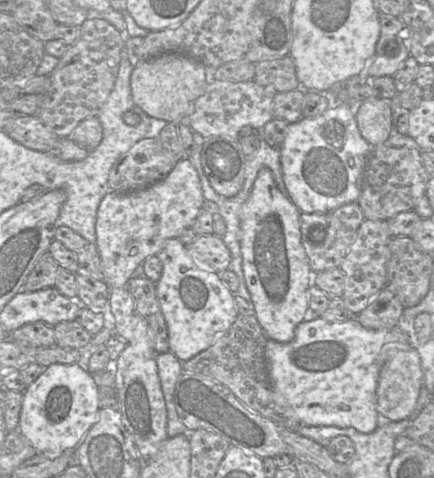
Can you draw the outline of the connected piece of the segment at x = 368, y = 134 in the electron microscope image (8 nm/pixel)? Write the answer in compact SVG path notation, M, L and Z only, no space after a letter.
M368 98L355 108L358 129L371 145L385 143L392 129L392 111L388 100Z

